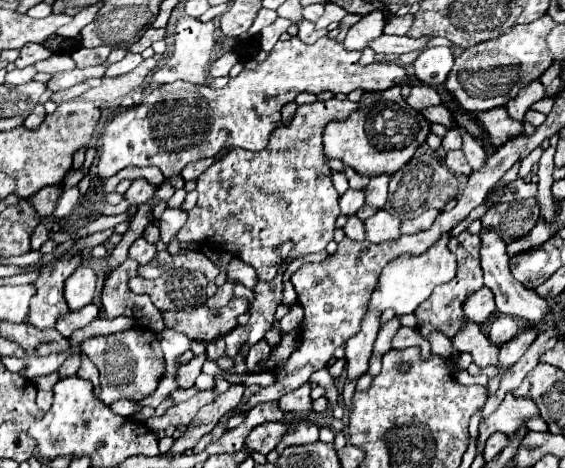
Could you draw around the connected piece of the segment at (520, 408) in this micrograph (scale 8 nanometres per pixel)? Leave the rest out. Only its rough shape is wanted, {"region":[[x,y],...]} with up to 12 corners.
{"region":[[506,394],[498,410],[480,422],[482,450],[494,432],[508,436],[538,414],[532,400]]}

